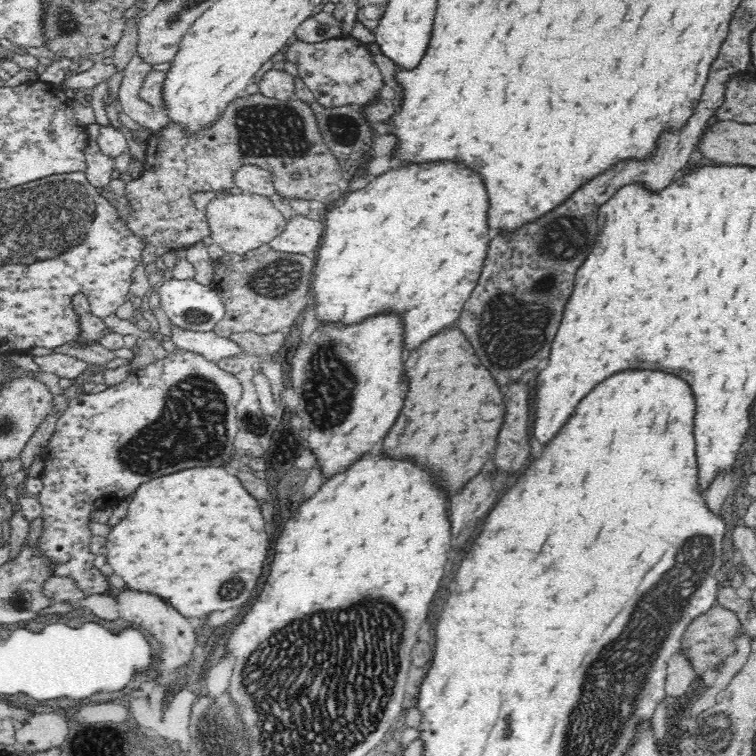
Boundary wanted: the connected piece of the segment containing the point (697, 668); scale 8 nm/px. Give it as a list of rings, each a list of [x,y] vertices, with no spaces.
[[[712,604],[706,612],[694,616],[694,620],[686,626],[682,636],[682,657],[692,666],[696,677],[702,678],[704,672],[718,672],[726,664],[725,660],[736,654],[736,640],[746,632],[741,617],[731,608],[723,604]]]

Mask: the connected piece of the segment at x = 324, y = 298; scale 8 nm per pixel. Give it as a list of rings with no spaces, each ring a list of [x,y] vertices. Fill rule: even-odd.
[[[436,164],[430,168],[398,168],[392,172],[385,172],[381,176],[376,177],[374,183],[358,192],[346,193],[345,202],[342,206],[330,208],[326,214],[326,226],[319,241],[318,260],[316,260],[316,268],[314,268],[314,276],[312,276],[312,300],[314,300],[314,318],[318,320],[320,326],[328,328],[328,326],[352,326],[352,324],[360,324],[368,318],[374,316],[382,316],[382,314],[392,314],[400,318],[400,324],[404,328],[404,350],[412,352],[416,348],[420,348],[426,340],[434,338],[436,334],[440,334],[444,328],[448,328],[462,312],[462,306],[466,304],[468,296],[474,290],[474,284],[480,276],[480,268],[488,250],[488,226],[486,226],[486,190],[482,188],[482,180],[472,174],[470,170],[462,170],[458,166],[452,164]]]

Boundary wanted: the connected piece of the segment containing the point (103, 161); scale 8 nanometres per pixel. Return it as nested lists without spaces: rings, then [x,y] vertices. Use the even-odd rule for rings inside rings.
[[[98,123],[86,126],[88,134],[88,146],[85,151],[85,162],[87,165],[85,174],[88,183],[93,188],[104,189],[112,180],[114,162],[109,160],[100,149],[97,138],[100,136],[101,126]]]

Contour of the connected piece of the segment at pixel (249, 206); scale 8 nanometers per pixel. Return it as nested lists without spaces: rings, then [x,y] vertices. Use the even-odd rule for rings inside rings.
[[[241,190],[210,200],[204,211],[213,242],[225,252],[236,254],[244,254],[269,243],[286,224],[284,216],[268,196]]]

